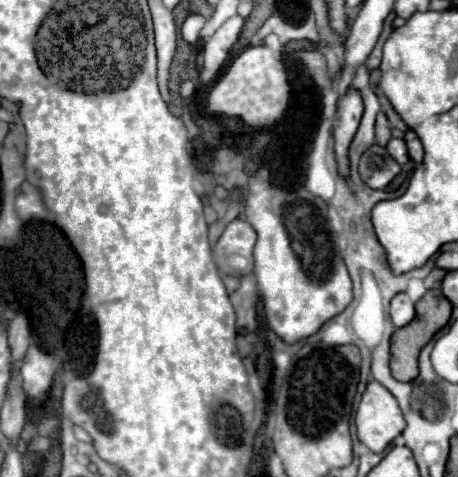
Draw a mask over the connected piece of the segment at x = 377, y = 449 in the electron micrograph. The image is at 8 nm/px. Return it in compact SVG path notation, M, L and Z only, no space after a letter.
M369 382L355 414L359 440L375 454L381 454L397 434L405 428L401 408L387 388L379 382Z

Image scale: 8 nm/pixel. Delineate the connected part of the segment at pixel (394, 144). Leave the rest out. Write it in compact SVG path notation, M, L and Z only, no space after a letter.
M399 138L389 140L389 144L387 144L387 152L391 152L391 156L395 156L395 160L397 160L399 164L405 164L405 162L409 160L405 140L399 140Z

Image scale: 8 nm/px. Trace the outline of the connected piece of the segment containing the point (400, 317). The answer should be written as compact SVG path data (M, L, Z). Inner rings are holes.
M397 294L391 300L391 320L397 328L409 324L415 318L415 306L407 294Z

